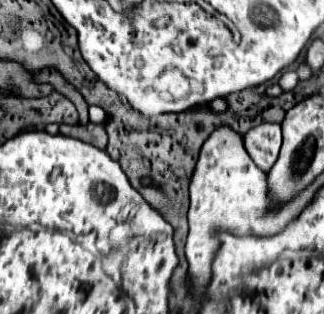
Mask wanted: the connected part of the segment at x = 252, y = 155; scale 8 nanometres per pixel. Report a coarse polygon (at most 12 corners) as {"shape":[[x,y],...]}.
{"shape":[[217,127],[189,183],[185,257],[201,297],[215,233],[275,235],[281,127]]}

